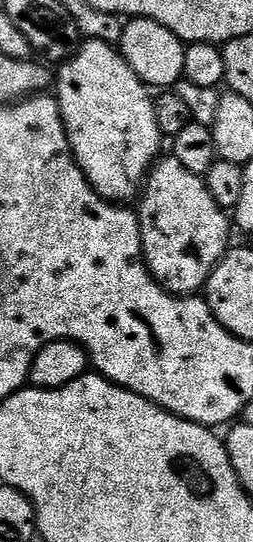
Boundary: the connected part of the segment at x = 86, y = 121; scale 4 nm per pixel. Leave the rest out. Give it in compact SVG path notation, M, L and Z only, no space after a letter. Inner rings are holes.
M94 39L82 42L77 52L56 68L55 98L61 106L61 116L73 157L81 166L89 184L97 190L101 198L111 203L125 205L130 202L128 199L136 200L154 163L162 154L163 136L155 122L154 96L150 88L133 72L131 65L127 65L120 50L112 43Z

